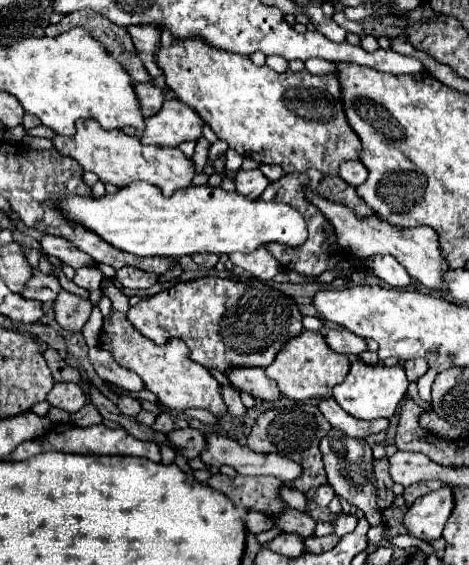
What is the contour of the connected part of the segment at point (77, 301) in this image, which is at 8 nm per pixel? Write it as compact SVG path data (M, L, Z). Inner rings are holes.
M62 290L58 294L58 300L54 302L54 312L56 312L56 322L68 330L68 332L82 332L84 324L90 318L92 302L78 298L72 292Z

